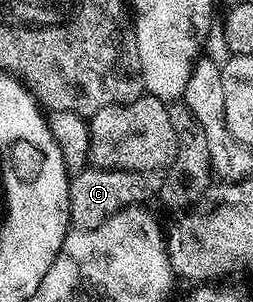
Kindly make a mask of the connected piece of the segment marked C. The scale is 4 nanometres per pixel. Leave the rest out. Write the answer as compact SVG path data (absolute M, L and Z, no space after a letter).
M87 166L82 172L72 175L69 180L69 218L71 219L71 228L76 232L81 230L97 230L97 226L101 226L101 222L105 222L109 218L113 218L113 214L117 214L123 208L134 208L142 205L144 202L151 202L147 200L155 200L159 195L159 187L163 184L163 176L157 172L134 172L133 170L117 170L116 168L96 168L94 166Z

